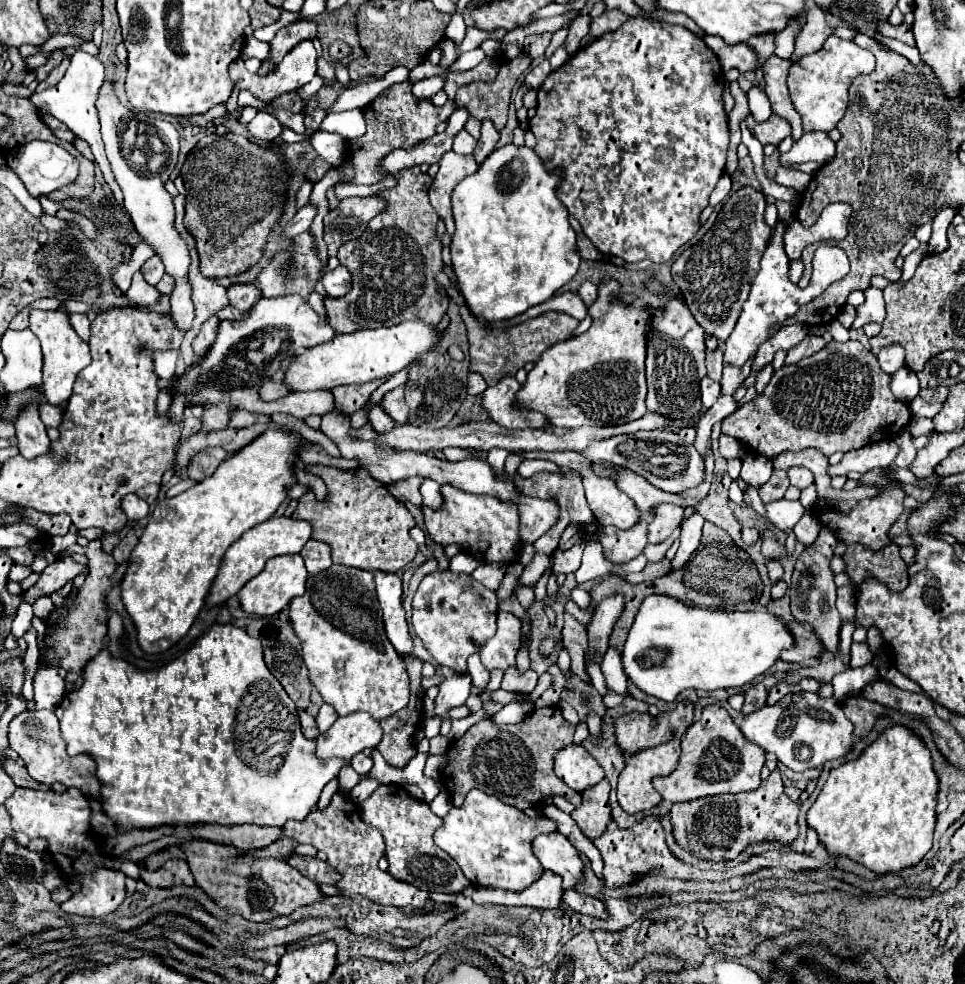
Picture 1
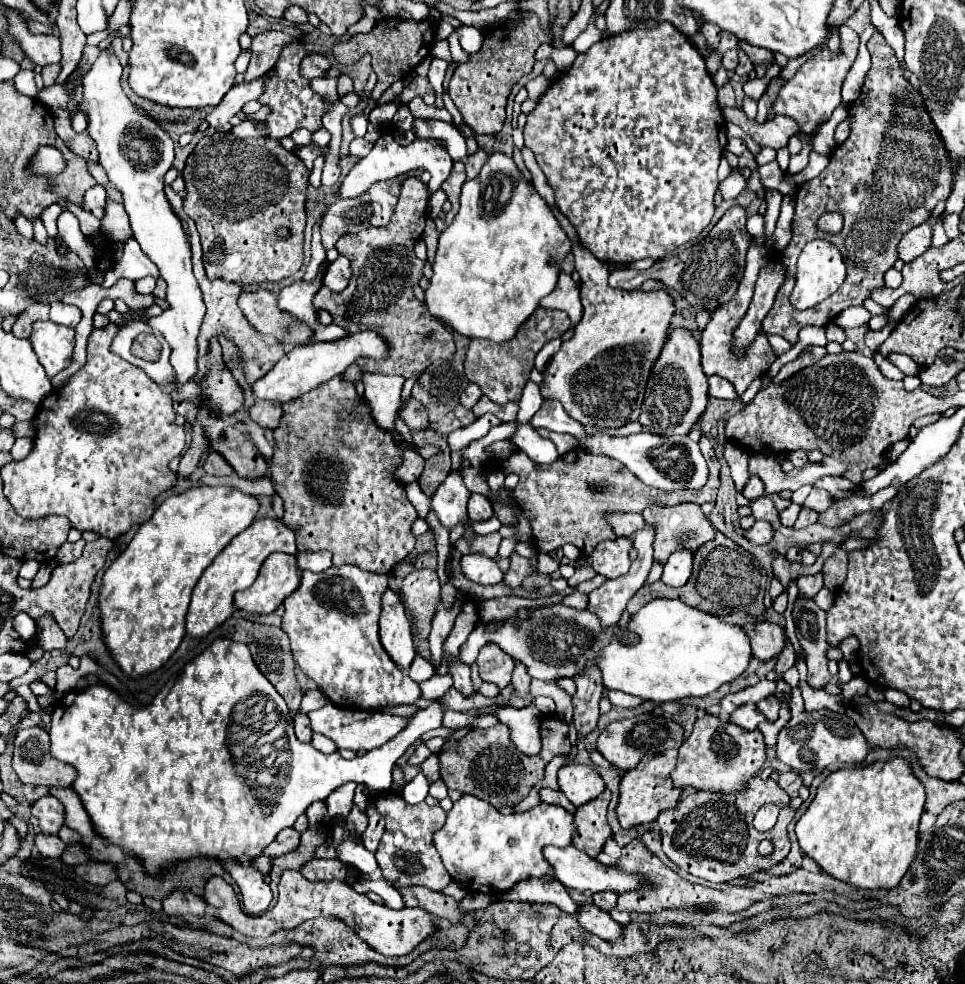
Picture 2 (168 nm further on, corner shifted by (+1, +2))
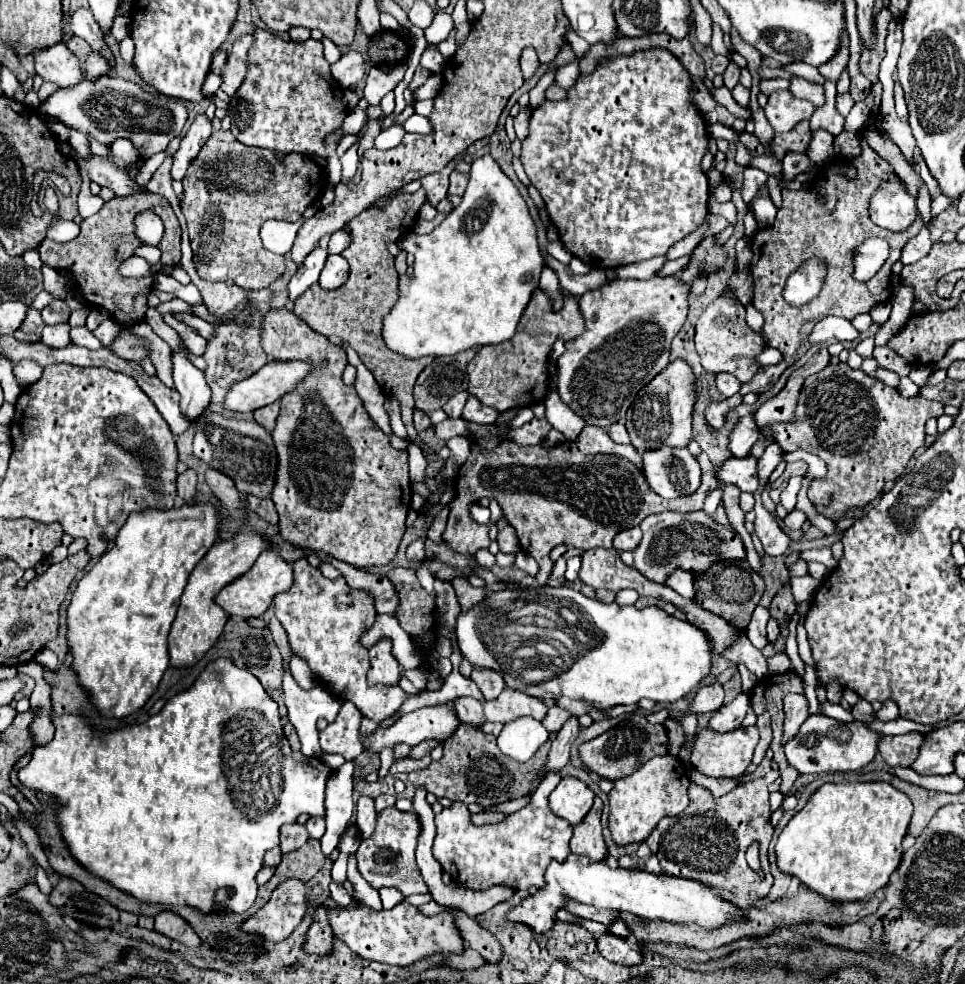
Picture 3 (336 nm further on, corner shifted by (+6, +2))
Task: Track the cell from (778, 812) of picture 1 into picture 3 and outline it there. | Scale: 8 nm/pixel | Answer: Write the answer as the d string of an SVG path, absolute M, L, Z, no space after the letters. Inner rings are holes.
M778 770L768 772L764 778L738 784L722 798L714 798L706 788L692 784L688 788L690 804L684 812L672 818L662 818L658 828L650 834L646 844L658 858L662 870L672 876L696 878L698 882L712 884L718 890L732 892L738 900L766 898L772 886L772 874L768 866L768 844L772 836L768 784L780 776ZM750 844L760 844L760 868L762 876L746 862L746 850Z

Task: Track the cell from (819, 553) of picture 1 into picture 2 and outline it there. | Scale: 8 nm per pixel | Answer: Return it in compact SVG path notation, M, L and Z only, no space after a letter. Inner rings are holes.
M797 594L793 602L793 622L797 638L805 650L805 662L807 662L807 682L813 688L821 688L831 680L831 674L827 670L827 650L831 648L827 644L827 628L825 628L825 616L827 612L817 606L813 598L803 598Z

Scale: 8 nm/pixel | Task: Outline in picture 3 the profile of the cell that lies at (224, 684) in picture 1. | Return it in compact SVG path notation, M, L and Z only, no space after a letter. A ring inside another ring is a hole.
M218 658L216 662L210 662L204 668L204 672L200 674L200 678L192 684L190 690L180 692L174 698L170 698L166 702L166 706L162 708L162 712L152 716L146 724L126 726L122 730L116 730L116 732L110 732L104 736L96 736L92 732L92 728L80 716L58 716L58 718L54 718L54 726L56 726L56 734L54 734L52 742L48 746L40 746L34 750L30 764L18 772L18 780L36 794L38 792L48 794L54 800L54 804L58 804L58 810L54 814L56 814L56 820L58 820L58 826L62 832L62 840L66 842L74 860L82 868L86 868L90 874L94 874L96 878L112 884L120 892L126 892L126 894L138 898L140 902L162 904L162 906L192 906L192 908L200 910L202 914L214 914L214 912L242 914L256 900L258 884L254 878L256 878L256 872L264 864L264 854L270 848L278 846L280 826L296 822L296 818L300 814L324 816L324 788L326 788L326 782L328 782L332 770L328 766L324 766L320 760L316 766L314 758L306 758L302 752L290 750L290 744L288 744L286 736L282 734L278 704L266 694L266 690L262 688L262 684L258 682L256 676L252 676L248 670L236 668L226 658ZM218 888L228 888L234 894L230 894L222 902L216 902L214 896L216 896Z

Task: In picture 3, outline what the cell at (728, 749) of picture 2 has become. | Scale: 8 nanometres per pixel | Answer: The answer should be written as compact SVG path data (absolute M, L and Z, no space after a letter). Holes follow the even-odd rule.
M756 726L736 728L736 730L730 730L724 734L710 732L710 728L700 728L698 736L696 736L696 744L692 748L690 762L686 764L686 768L688 768L688 772L698 770L698 772L704 772L706 776L714 776L714 778L738 778L744 774L744 770L752 762L756 744L758 744L758 728Z

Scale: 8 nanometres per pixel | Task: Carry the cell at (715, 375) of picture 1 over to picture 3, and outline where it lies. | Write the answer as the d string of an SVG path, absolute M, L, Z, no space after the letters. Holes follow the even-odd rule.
M718 296L706 310L704 314L700 316L698 324L696 324L696 352L700 354L700 360L702 360L702 366L712 372L712 374L718 374L718 372L730 372L734 374L742 384L748 382L756 370L760 368L756 362L754 362L754 356L762 352L764 348L764 342L760 338L758 332L754 332L750 326L744 320L744 306L730 298L730 296Z

